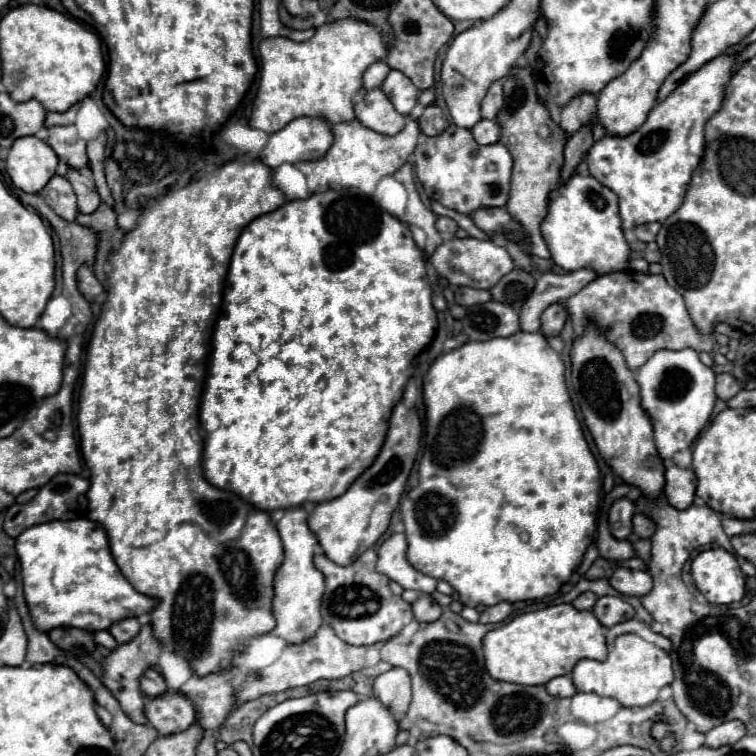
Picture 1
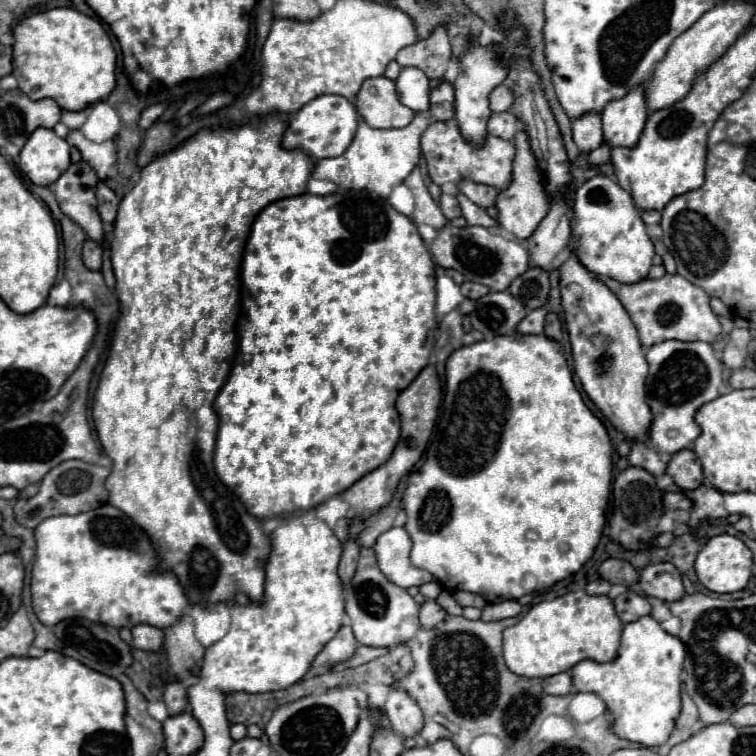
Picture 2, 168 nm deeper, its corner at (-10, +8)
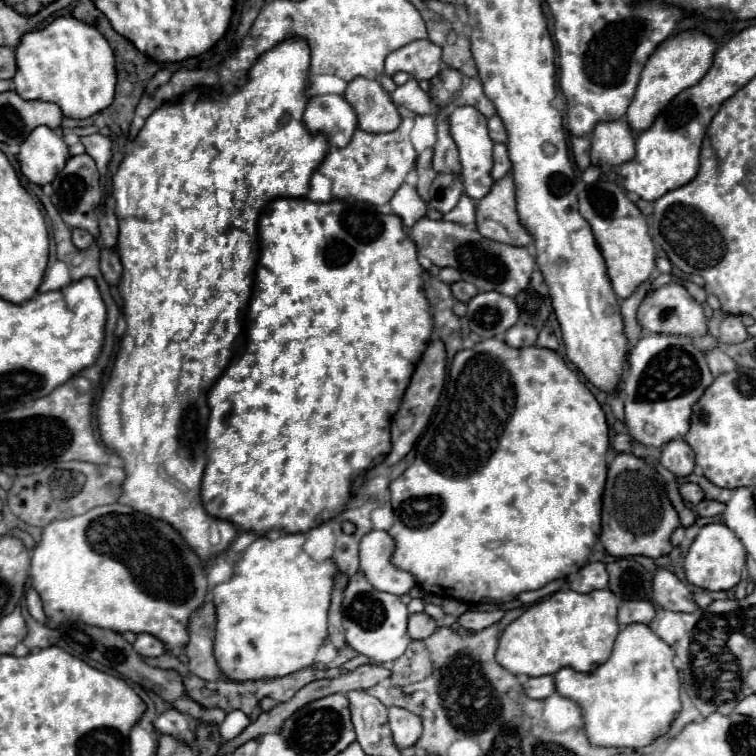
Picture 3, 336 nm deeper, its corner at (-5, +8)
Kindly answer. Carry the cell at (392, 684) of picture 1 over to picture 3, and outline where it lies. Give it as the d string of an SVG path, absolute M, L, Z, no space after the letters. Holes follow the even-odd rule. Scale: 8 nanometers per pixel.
M391 707L389 709L389 727L393 731L393 741L399 751L405 747L413 747L421 737L421 719L407 709Z

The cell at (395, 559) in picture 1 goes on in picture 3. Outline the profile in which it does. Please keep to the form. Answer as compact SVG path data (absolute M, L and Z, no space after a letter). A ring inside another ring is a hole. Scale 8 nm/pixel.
M369 531L359 543L359 569L375 589L405 595L411 587L415 587L415 579L409 573L393 567L393 549L395 543L387 531Z

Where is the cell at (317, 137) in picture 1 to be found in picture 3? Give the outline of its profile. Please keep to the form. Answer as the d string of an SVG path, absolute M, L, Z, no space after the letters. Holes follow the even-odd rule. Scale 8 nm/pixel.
M339 95L311 97L303 121L311 133L323 131L333 147L345 147L357 129L353 107Z

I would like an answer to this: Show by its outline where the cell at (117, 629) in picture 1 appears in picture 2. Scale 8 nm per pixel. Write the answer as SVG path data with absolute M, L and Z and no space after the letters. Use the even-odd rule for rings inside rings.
M146 623L132 627L132 645L138 647L138 649L160 651L162 639L164 639L164 633L158 627L152 627L152 625L146 625Z

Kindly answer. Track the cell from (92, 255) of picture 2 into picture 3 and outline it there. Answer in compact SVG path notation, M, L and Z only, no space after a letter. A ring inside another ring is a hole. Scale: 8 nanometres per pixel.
M71 229L71 239L73 239L73 245L79 249L87 249L95 241L93 235L85 233L83 229Z

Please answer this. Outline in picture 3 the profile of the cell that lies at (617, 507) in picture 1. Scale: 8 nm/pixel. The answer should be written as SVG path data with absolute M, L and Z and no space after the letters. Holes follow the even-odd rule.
M617 453L609 465L607 485L603 493L603 513L601 513L601 543L605 551L613 557L645 555L657 559L671 553L671 533L679 527L679 515L667 495L667 487L653 465L633 453Z

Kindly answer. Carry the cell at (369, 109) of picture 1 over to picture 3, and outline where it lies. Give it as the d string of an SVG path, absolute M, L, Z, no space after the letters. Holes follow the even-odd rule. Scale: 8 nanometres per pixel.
M357 77L349 81L343 97L353 105L359 129L367 133L389 133L401 123L401 115L389 93L375 79Z

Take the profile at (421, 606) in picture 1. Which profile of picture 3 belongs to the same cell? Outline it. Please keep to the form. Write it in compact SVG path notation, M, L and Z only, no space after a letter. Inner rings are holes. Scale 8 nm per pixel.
M415 613L415 615L409 617L407 633L409 633L411 639L421 641L421 639L429 637L435 629L437 629L437 623L429 615L425 615L425 613Z

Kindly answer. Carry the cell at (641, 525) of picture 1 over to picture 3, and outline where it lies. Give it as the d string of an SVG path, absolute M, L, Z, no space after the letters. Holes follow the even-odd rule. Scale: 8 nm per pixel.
M685 483L685 485L679 489L679 493L681 493L681 497L683 497L687 503L693 503L693 505L705 499L705 493L703 493L703 489L701 489L697 483Z

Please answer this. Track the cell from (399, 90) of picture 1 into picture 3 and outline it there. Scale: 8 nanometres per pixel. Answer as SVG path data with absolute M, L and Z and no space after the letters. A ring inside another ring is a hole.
M409 79L405 85L397 87L395 93L391 95L391 99L395 105L407 107L415 115L429 115L435 111L431 97L419 87L419 83L415 79Z

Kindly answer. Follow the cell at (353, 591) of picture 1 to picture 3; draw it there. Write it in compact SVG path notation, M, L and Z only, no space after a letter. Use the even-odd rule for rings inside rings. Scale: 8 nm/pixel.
M357 571L357 575L353 575L345 587L341 615L347 645L375 663L387 663L401 657L411 643L407 635L407 605L403 605L397 595L377 591L361 571Z

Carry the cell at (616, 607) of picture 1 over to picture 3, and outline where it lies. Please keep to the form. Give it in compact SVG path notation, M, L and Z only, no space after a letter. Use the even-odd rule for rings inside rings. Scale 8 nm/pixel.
M623 601L619 607L617 621L621 627L631 623L649 625L655 617L655 607L649 601Z

